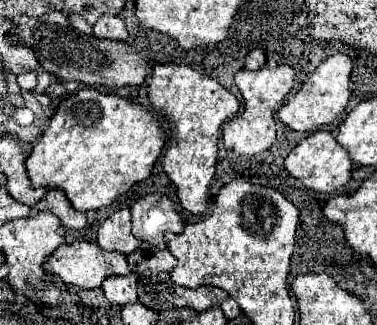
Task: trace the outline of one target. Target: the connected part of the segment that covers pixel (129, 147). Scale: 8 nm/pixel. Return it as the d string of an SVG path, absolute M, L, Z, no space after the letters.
M79 89L65 97L51 117L47 129L35 143L27 157L27 173L35 187L59 187L67 193L71 205L77 211L95 211L111 205L119 195L127 193L135 183L147 179L153 171L155 161L165 145L165 129L161 123L139 103L131 103L115 93L101 93L97 89Z

